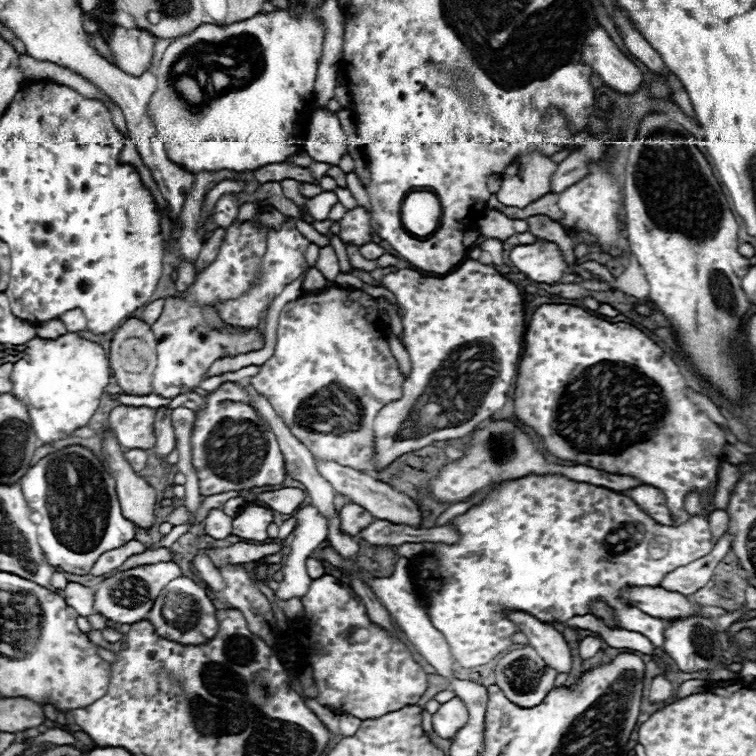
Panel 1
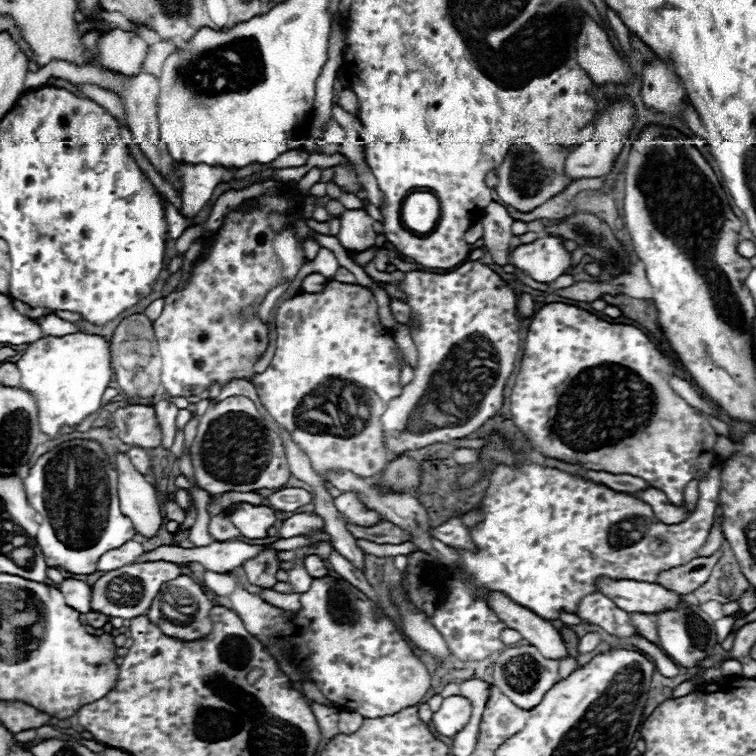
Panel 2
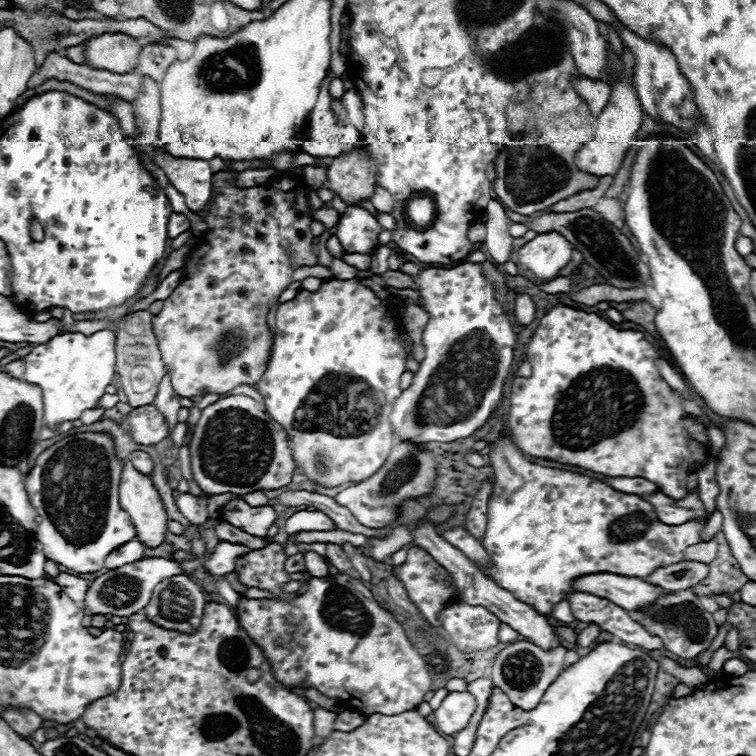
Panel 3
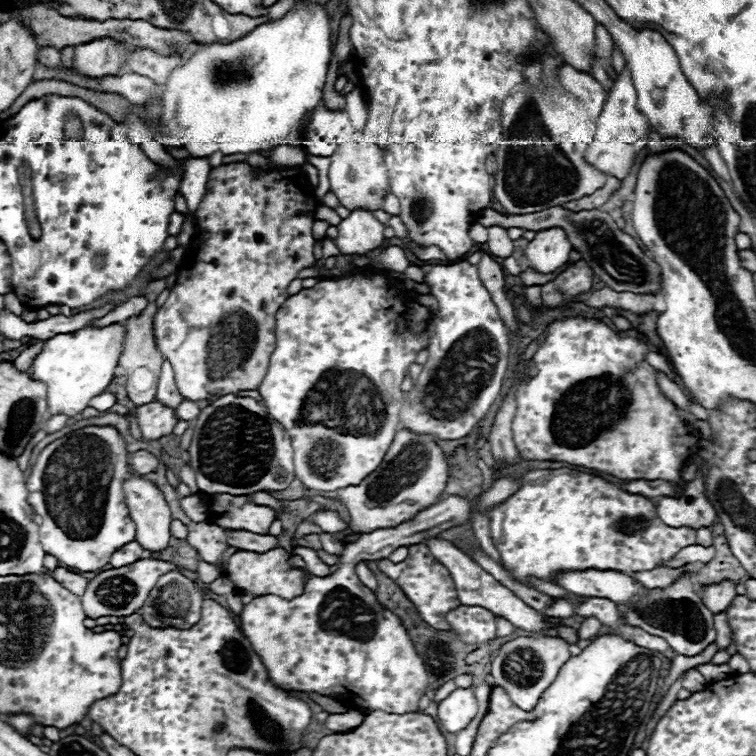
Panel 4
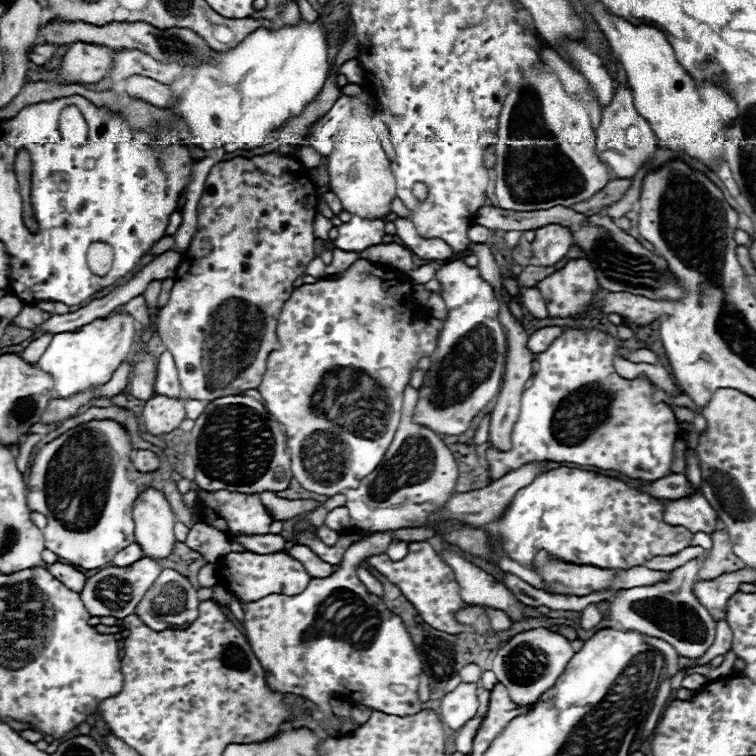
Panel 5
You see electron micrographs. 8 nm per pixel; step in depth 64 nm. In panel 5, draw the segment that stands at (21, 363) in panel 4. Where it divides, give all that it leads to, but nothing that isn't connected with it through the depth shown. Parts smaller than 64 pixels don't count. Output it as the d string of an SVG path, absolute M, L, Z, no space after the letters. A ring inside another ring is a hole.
M42 334L40 338L36 338L34 342L30 342L30 346L22 352L22 358L26 360L26 362L36 362L42 354L44 354L44 350L48 348L48 344L50 344L50 340L54 338L54 334Z

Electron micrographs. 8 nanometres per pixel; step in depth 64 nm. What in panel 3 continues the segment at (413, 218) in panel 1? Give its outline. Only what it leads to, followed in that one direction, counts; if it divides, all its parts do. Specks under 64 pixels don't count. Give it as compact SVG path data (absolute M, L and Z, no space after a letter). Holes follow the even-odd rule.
M412 198L408 202L408 220L418 226L418 229L426 229L434 218L434 202L430 198Z

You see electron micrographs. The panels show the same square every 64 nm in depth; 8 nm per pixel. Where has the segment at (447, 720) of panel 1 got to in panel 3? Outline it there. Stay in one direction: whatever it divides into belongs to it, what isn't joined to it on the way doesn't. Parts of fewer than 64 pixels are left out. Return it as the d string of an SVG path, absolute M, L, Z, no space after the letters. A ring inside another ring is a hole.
M450 692L434 712L434 726L438 732L454 736L470 722L474 710L476 700L470 692Z

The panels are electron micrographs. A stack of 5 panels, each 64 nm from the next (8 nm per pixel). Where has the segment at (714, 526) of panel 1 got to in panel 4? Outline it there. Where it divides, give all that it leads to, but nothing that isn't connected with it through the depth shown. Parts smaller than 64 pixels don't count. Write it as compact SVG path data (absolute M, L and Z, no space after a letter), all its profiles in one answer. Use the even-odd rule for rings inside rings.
M686 546L684 550L680 550L680 554L676 554L672 560L664 562L664 564L658 564L658 566L668 566L668 568L680 568L684 564L690 564L690 562L710 562L712 560L712 554L714 554L714 546L710 548L704 548L704 546Z

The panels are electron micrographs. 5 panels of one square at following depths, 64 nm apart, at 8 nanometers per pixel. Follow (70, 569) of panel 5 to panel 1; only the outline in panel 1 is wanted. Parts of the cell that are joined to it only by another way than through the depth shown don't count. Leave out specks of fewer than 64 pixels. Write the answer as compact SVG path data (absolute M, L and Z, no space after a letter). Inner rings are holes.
M68 582L64 590L60 590L60 594L64 596L66 604L72 606L80 616L88 616L94 612L94 590L86 588L78 582Z

